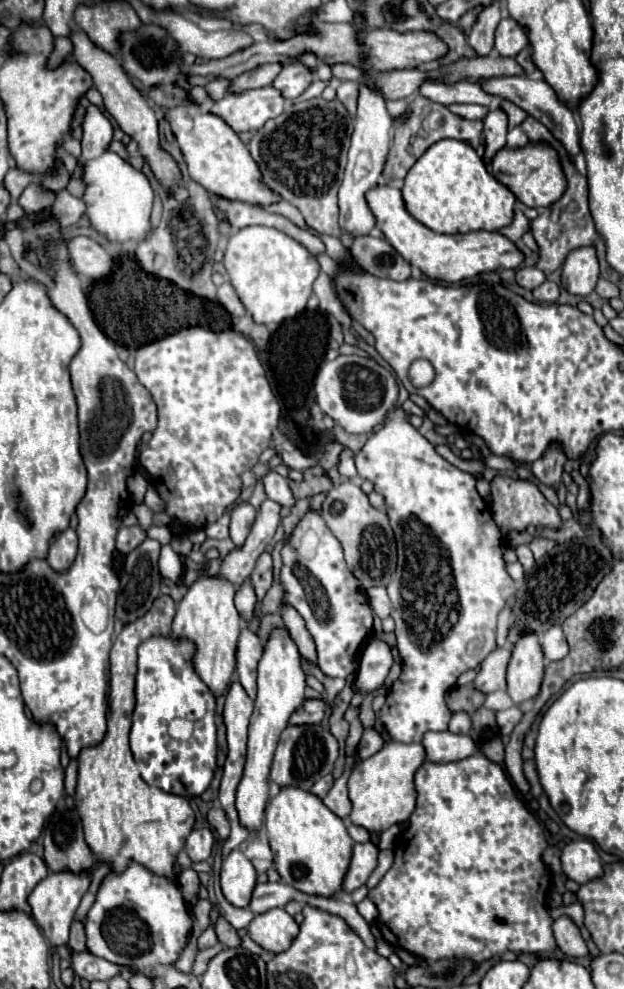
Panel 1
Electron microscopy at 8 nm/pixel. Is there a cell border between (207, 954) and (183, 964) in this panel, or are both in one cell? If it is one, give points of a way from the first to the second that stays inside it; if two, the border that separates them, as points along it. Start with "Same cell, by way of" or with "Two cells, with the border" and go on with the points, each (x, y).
Two cells, with the border (191, 974), (192, 967), (194, 966), (199, 950)

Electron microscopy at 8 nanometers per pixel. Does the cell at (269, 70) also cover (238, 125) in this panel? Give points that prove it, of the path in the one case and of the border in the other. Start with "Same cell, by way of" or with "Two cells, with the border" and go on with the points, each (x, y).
Two cells, with the border (228, 92), (240, 94), (248, 92), (252, 89), (264, 88), (272, 84)

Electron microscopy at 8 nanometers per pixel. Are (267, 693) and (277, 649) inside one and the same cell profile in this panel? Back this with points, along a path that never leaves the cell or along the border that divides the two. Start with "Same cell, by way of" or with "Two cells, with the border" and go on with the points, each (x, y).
Same cell, by way of (276, 675)

